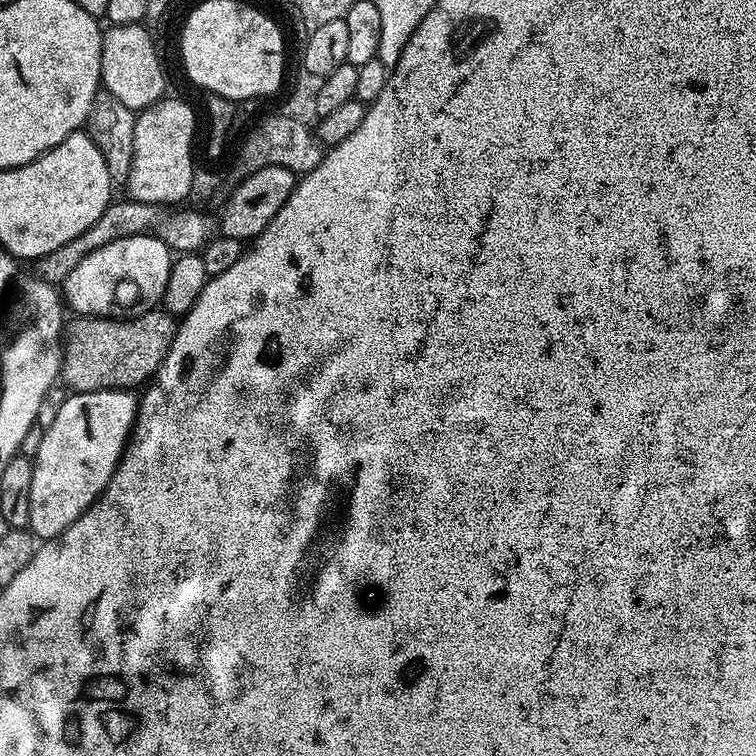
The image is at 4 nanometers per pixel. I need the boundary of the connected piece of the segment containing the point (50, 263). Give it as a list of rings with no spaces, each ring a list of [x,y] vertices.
[[[131,198],[123,199],[117,199],[109,204],[108,209],[102,214],[102,218],[98,218],[98,222],[94,222],[94,226],[90,226],[90,230],[82,230],[82,234],[78,234],[78,238],[73,238],[71,242],[65,242],[64,245],[58,246],[58,250],[50,250],[48,256],[35,261],[35,275],[47,281],[48,284],[63,285],[70,270],[74,270],[74,266],[78,266],[78,262],[82,262],[82,258],[86,258],[86,254],[94,254],[94,250],[98,250],[98,246],[110,246],[110,242],[118,242],[118,238],[147,236],[155,233],[164,223],[166,219],[165,205],[138,202]]]

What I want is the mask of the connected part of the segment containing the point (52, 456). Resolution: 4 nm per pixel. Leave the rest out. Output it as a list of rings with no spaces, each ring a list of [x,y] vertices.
[[[115,388],[114,390],[98,390],[97,392],[72,392],[60,404],[60,409],[52,416],[52,421],[47,422],[44,429],[44,437],[42,438],[42,446],[38,451],[35,459],[32,460],[32,469],[34,470],[34,482],[30,482],[30,522],[28,528],[37,541],[57,540],[62,534],[62,530],[66,530],[66,526],[70,526],[74,522],[78,522],[78,518],[89,508],[92,503],[102,494],[102,490],[106,490],[106,486],[110,482],[110,478],[114,474],[114,470],[118,466],[118,462],[124,453],[124,447],[128,444],[128,438],[132,435],[132,427],[136,425],[136,409],[138,407],[138,396],[135,391],[126,388]]]

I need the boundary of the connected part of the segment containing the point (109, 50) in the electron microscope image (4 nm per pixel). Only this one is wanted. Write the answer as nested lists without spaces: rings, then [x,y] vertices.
[[[143,23],[118,24],[104,32],[100,79],[105,93],[133,110],[143,110],[165,95],[164,64],[160,52]]]

